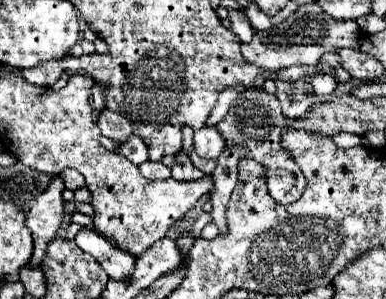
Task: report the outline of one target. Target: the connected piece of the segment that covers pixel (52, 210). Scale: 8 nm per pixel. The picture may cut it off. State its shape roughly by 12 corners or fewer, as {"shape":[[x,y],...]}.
{"shape":[[62,179],[30,203],[26,225],[34,237],[28,267],[42,263],[62,223]]}

